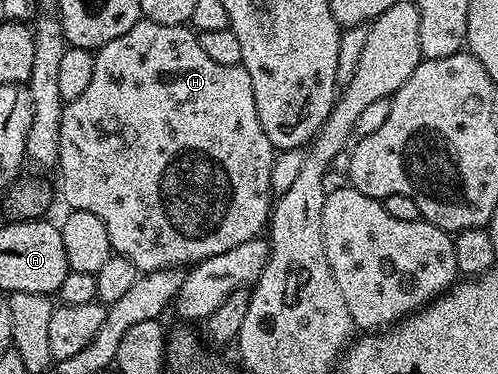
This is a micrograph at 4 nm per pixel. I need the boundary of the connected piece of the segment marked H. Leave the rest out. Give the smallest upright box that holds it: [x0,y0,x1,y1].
[58,18,276,274]

